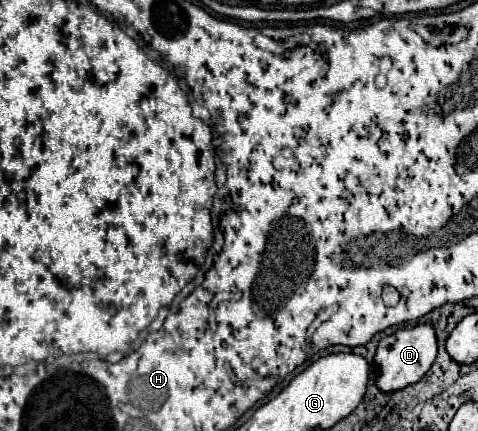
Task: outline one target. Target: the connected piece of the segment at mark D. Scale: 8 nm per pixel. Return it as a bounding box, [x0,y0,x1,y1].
[374,325,436,393]

